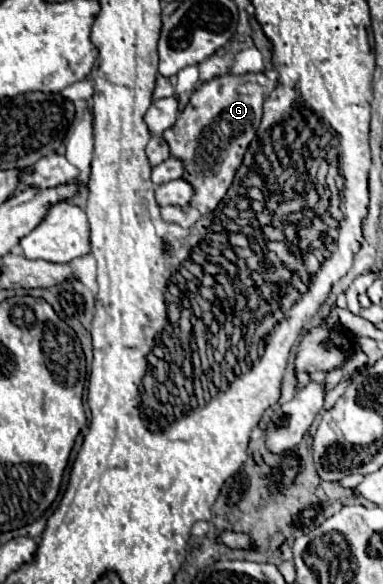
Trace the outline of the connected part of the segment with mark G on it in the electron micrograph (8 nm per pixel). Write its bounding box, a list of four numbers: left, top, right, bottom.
[164,72,266,214]

